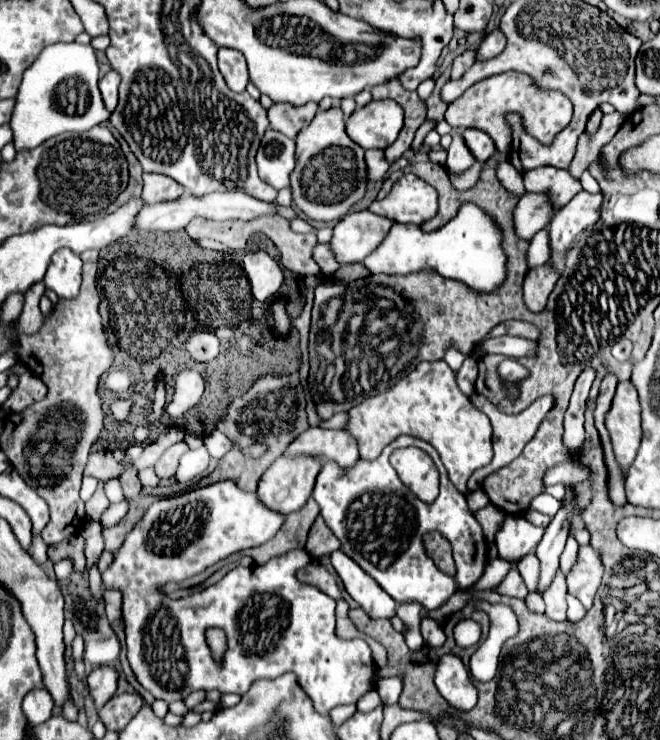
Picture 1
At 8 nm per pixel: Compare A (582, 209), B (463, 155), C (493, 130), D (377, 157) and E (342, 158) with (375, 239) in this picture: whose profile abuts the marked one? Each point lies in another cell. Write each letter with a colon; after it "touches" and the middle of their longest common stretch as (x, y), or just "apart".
A: apart
B: apart
C: apart
D: apart
E: touches (343, 215)

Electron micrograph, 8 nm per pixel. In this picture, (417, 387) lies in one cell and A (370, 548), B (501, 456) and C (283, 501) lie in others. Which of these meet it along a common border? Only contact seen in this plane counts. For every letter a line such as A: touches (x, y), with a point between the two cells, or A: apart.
A: touches (431, 446)
B: touches (491, 440)
C: apart

